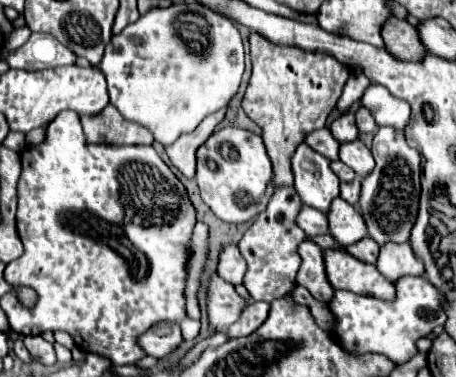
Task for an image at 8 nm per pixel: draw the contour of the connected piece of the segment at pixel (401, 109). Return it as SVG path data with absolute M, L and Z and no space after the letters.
M372 84L366 88L362 104L372 112L378 126L394 126L398 130L404 130L410 118L410 106L404 100L394 98L380 84Z

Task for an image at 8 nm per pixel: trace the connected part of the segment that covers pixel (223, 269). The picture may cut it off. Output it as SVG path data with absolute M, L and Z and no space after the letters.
M226 246L220 254L218 276L232 286L240 286L242 278L246 276L246 262L238 250L238 246Z

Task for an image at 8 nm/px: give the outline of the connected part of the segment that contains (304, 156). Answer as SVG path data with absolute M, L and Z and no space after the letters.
M302 142L292 156L294 186L304 204L328 212L330 202L340 196L340 180L330 170L330 160Z

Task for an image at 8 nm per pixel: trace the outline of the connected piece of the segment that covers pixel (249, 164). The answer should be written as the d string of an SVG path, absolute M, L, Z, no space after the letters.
M244 128L216 130L198 148L196 158L196 182L200 196L220 220L244 224L254 220L266 208L266 202L274 194L274 172L264 142L258 134L252 134Z

